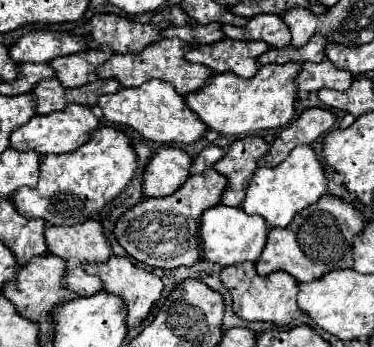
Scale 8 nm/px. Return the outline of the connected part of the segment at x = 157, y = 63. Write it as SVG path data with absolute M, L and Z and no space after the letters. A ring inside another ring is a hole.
M164 38L156 44L146 46L140 56L138 54L114 54L110 60L106 60L102 66L96 68L98 78L116 78L122 86L142 86L144 82L158 78L164 82L170 82L180 96L186 96L186 92L200 90L206 80L214 74L210 68L202 64L192 64L186 60L186 52L190 50L190 44L182 42L180 38Z

